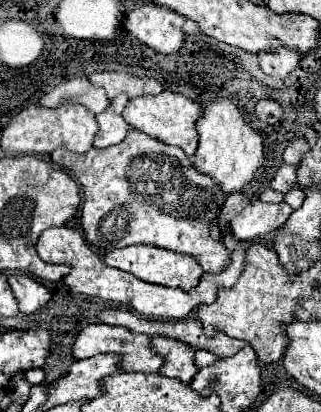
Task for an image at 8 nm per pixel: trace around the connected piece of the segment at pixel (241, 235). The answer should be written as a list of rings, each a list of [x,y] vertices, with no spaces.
[[[254,201],[246,209],[242,209],[238,215],[232,217],[230,233],[238,241],[252,241],[258,235],[280,229],[290,217],[290,213],[292,213],[292,207],[284,201],[280,203]]]

